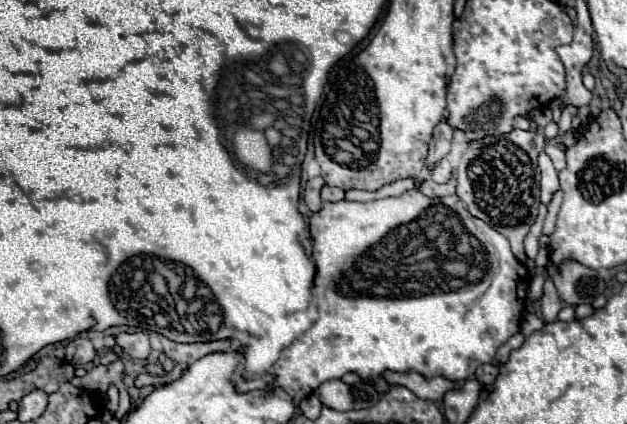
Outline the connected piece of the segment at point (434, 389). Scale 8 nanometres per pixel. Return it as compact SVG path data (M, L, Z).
M385 370L383 378L387 384L395 386L401 384L405 388L409 388L413 394L417 394L423 400L441 400L441 394L455 388L457 384L445 376L433 376L427 378L419 372L393 372L393 370Z

